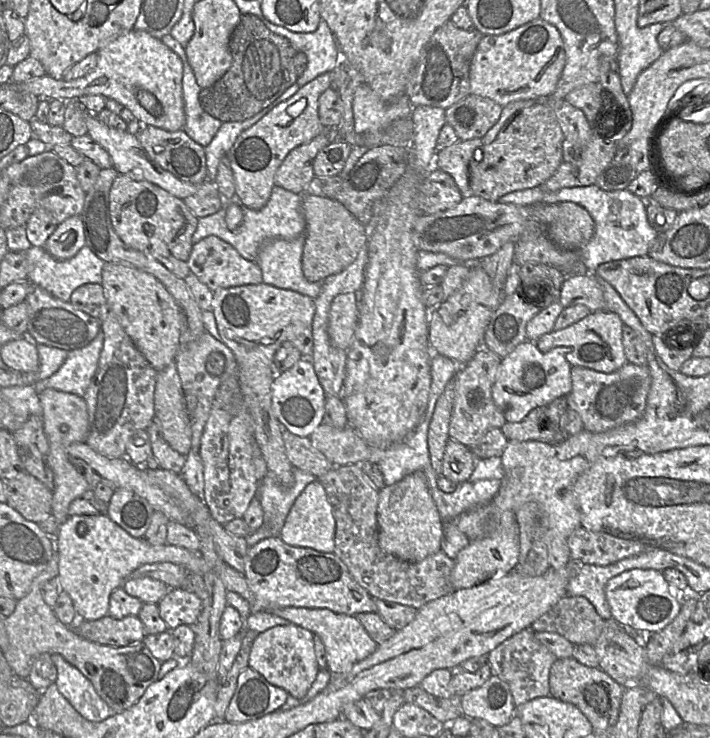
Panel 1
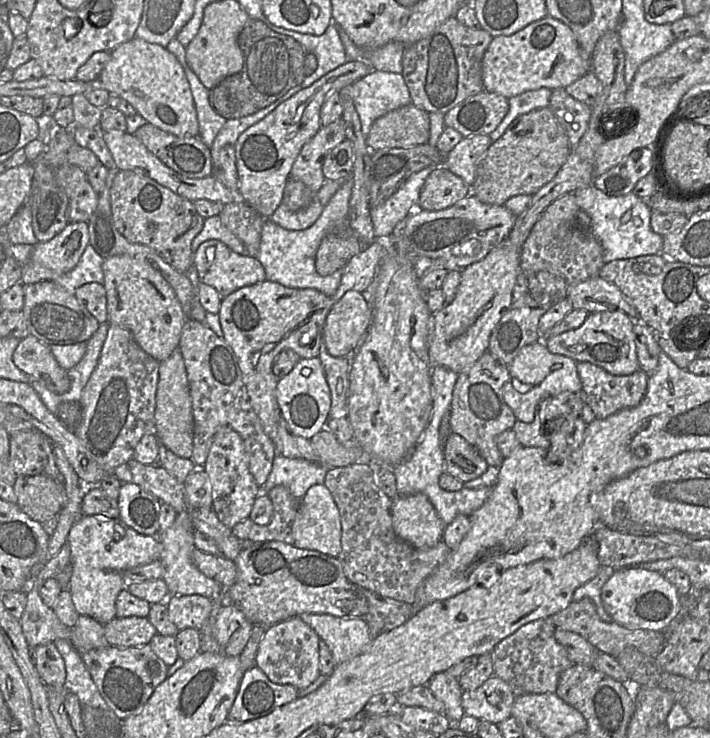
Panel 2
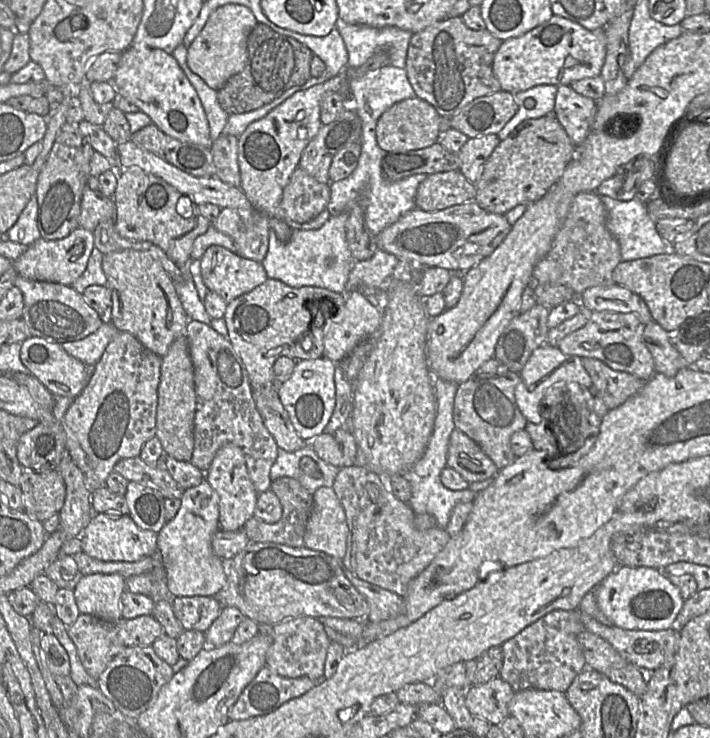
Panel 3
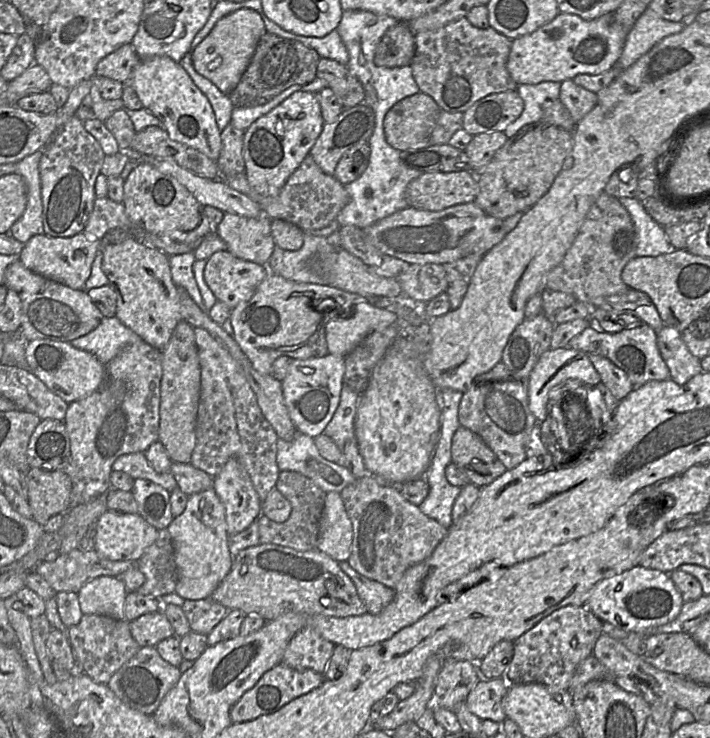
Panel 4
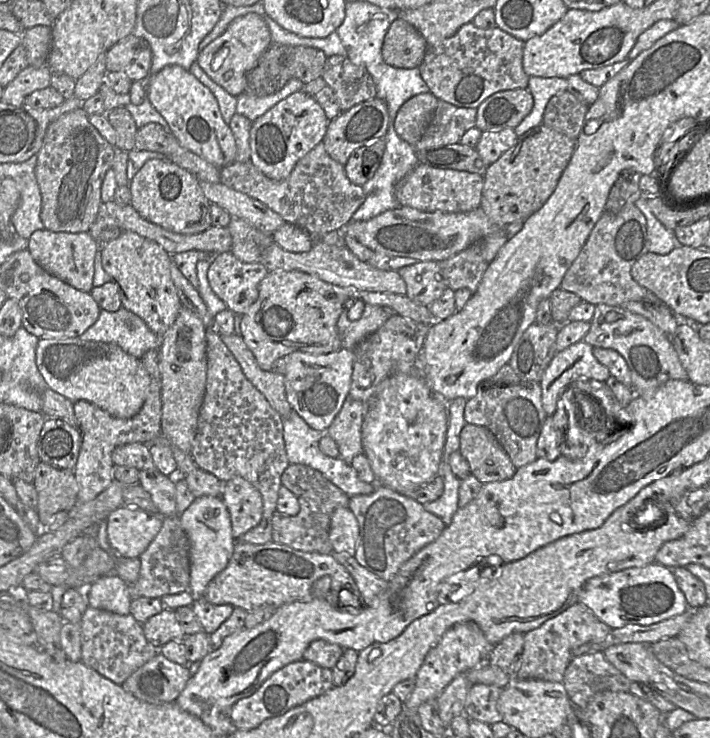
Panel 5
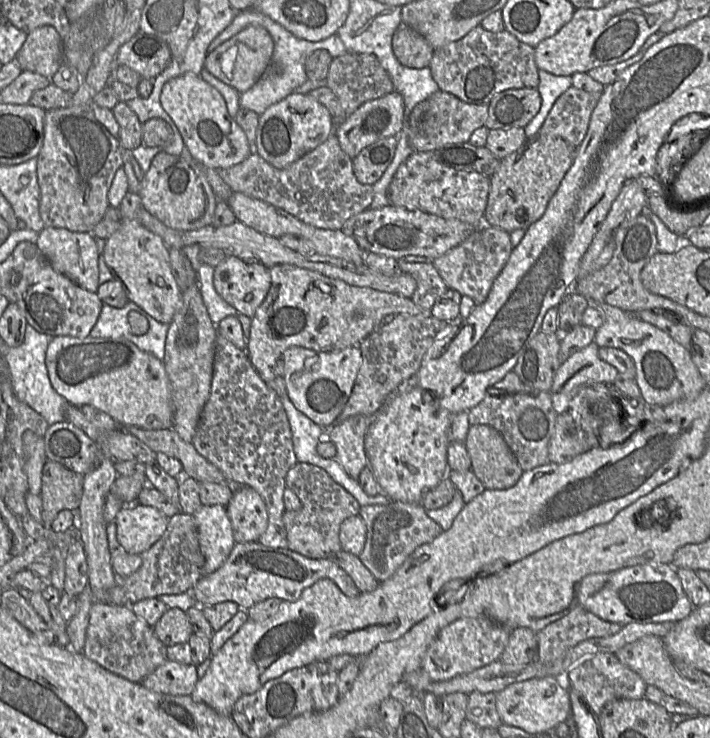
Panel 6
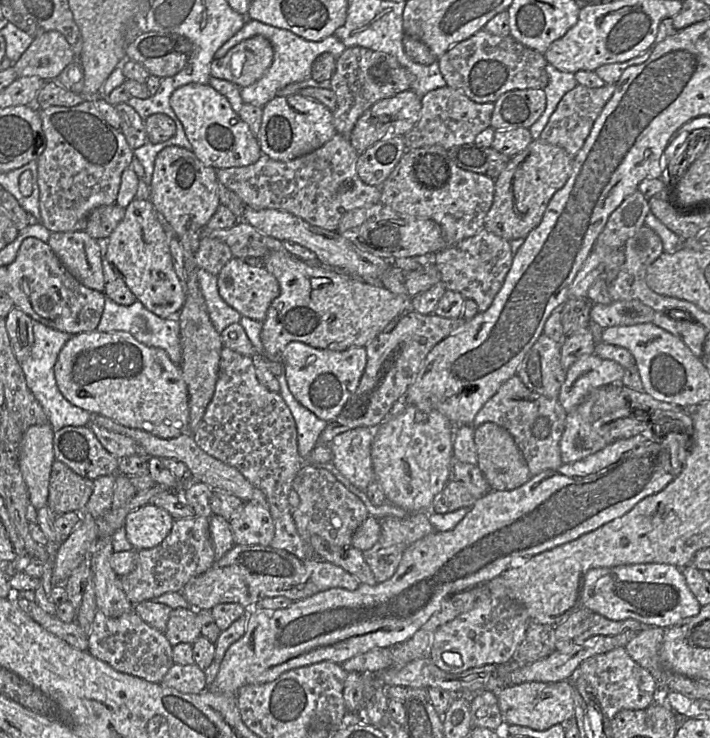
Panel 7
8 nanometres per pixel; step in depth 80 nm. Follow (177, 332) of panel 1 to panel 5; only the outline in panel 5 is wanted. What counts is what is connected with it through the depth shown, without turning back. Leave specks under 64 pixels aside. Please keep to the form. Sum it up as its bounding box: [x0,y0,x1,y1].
[101,231,182,336]

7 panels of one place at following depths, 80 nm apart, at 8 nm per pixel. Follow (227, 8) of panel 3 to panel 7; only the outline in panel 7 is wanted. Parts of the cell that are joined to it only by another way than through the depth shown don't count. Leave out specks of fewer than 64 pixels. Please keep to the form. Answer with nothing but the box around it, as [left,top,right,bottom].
[211,35,274,88]

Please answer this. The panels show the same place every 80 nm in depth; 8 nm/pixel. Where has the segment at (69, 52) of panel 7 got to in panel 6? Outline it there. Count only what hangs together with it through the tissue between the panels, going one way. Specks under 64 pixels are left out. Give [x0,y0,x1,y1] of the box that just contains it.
[16,26,64,78]

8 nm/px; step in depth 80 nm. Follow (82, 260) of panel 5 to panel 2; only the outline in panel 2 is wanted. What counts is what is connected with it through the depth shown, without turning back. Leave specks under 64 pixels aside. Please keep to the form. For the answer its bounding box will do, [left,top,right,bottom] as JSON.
[21,222,88,283]

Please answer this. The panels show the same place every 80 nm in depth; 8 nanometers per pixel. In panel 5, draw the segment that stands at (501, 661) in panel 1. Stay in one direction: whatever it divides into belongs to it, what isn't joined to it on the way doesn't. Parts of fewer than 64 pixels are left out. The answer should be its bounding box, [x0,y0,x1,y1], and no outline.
[512,602,612,682]

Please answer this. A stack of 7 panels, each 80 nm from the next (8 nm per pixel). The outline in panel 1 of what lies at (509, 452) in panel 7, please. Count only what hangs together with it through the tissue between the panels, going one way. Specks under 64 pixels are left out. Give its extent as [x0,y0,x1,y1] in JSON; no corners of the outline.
[441,438,478,484]

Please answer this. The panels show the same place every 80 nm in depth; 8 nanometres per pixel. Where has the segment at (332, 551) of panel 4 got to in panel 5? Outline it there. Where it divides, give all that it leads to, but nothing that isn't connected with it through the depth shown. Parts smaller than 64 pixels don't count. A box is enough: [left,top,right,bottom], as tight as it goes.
[329,507,359,556]

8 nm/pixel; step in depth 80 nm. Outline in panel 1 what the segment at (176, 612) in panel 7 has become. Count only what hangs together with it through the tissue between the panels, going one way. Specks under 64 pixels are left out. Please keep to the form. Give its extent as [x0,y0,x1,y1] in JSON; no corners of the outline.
[71,616,147,647]

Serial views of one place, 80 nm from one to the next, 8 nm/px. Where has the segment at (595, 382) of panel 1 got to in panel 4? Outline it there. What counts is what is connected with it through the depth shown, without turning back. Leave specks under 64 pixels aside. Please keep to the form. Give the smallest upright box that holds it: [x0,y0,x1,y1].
[588,354,635,401]

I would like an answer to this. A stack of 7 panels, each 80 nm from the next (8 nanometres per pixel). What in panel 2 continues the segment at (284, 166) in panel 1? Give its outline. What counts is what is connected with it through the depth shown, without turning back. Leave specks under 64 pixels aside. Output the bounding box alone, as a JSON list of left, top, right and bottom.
[289,117,346,193]

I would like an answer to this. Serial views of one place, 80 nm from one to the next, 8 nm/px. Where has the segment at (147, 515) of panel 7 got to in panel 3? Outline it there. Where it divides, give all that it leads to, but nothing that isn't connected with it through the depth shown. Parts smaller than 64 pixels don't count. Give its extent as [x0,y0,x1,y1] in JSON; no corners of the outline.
[82,514,158,562]

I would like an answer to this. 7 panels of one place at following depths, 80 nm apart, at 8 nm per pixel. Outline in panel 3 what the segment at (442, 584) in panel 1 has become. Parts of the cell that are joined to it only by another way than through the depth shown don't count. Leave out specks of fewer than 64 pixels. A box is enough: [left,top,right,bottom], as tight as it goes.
[332,465,449,598]

